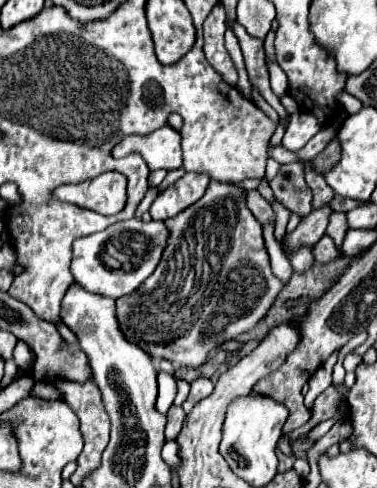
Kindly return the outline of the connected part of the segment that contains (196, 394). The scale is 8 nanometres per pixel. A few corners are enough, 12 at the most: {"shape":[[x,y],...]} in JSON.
{"shape":[[204,377],[192,381],[192,391],[182,409],[192,411],[198,401],[212,393],[214,383]]}

